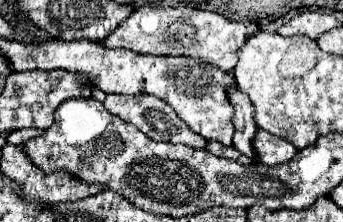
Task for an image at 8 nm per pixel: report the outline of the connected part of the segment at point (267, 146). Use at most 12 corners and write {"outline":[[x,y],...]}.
{"outline":[[265,130],[253,144],[259,162],[285,164],[297,154],[291,142]]}

